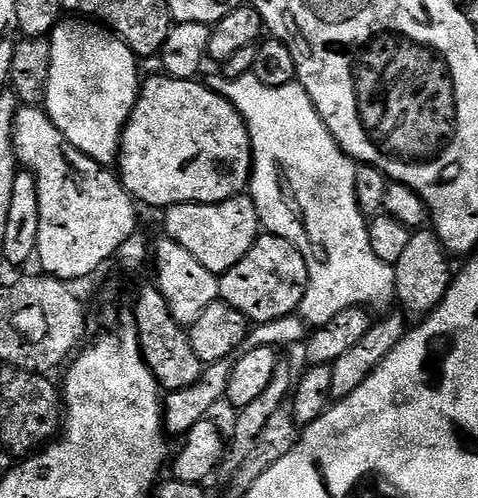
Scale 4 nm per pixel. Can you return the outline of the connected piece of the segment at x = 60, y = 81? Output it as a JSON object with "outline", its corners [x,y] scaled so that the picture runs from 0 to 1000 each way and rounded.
{"outline":[[[180,36],[126,38],[103,78],[107,82],[107,131],[98,149],[94,187],[94,223],[100,237],[111,245],[115,259],[153,291],[159,307],[172,309],[184,323],[238,323],[249,311],[249,285],[257,255],[266,251],[282,199],[295,183],[295,151],[291,153],[289,145],[293,122],[282,102],[238,64]]]}

